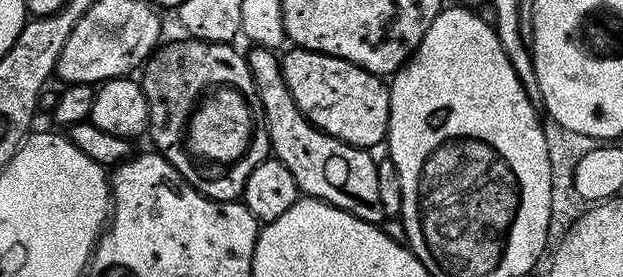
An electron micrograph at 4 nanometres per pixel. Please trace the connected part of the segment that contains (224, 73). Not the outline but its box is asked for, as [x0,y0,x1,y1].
[141,36,271,202]

